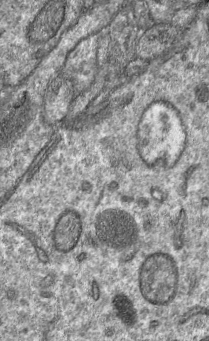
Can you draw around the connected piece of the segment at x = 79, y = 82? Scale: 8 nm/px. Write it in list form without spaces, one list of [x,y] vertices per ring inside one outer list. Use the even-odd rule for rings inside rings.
[[[101,32],[82,39],[67,55],[61,75],[71,81],[75,94],[81,94],[93,83],[97,66],[97,46]]]

